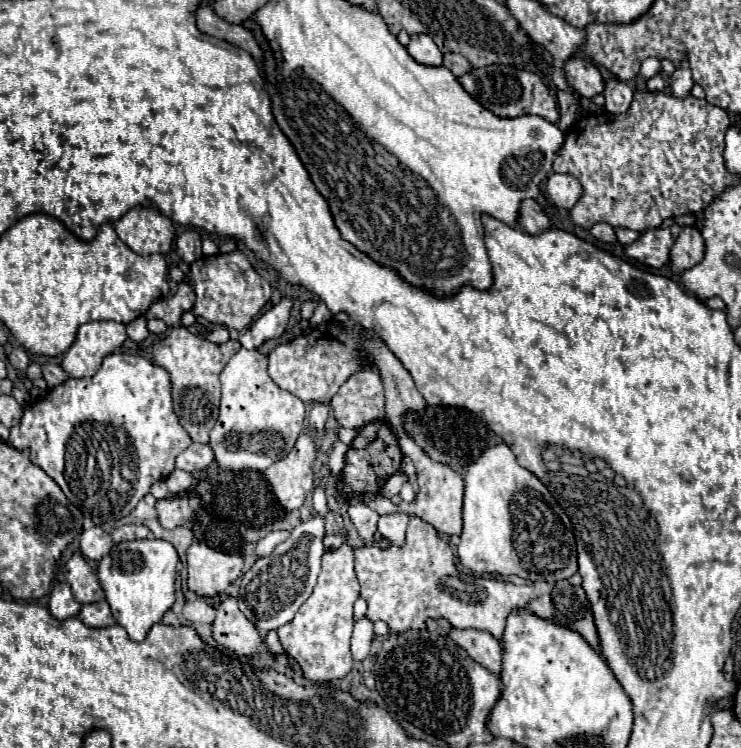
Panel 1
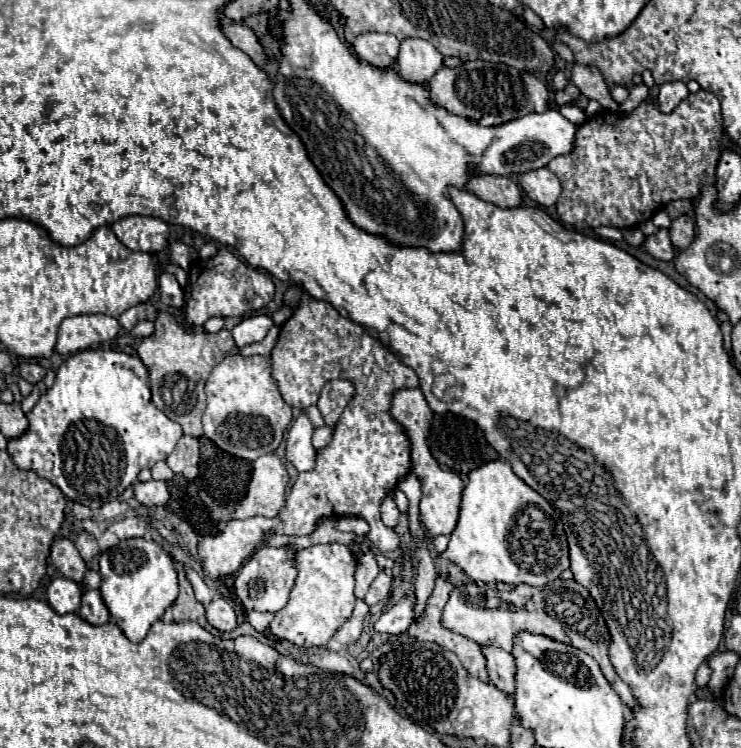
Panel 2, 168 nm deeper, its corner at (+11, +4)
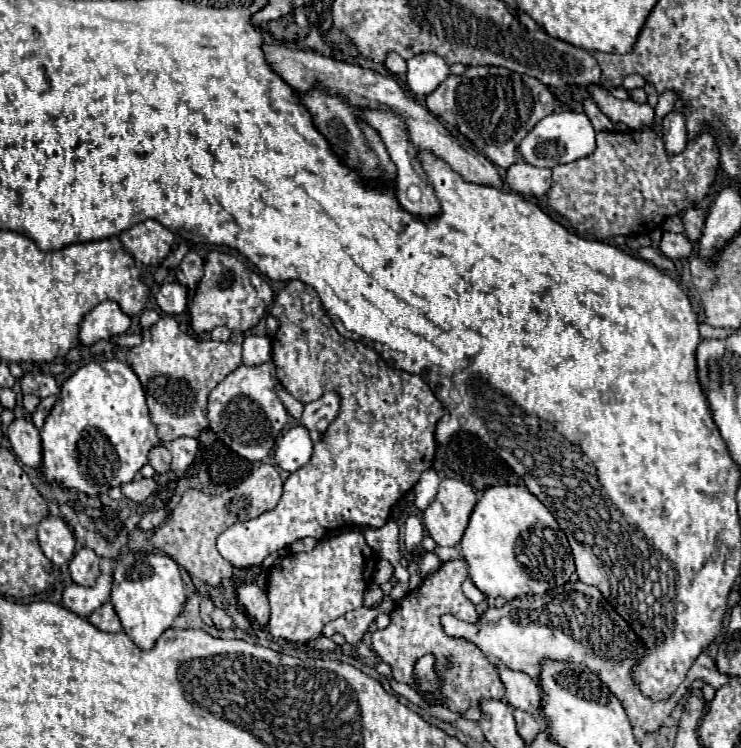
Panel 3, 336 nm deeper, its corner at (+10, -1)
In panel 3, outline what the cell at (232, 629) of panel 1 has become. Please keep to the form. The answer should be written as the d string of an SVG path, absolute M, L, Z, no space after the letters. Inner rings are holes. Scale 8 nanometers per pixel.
M214 608L210 618L212 618L212 622L214 622L214 626L218 630L228 630L232 626L232 618L230 618L230 614L224 608Z

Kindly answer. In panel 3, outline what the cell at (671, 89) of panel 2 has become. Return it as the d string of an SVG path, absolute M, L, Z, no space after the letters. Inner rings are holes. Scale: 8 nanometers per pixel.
M670 112L664 116L662 122L662 134L664 134L664 146L666 152L670 156L680 154L686 144L688 144L688 136L686 136L686 126L684 126L684 118L678 112Z

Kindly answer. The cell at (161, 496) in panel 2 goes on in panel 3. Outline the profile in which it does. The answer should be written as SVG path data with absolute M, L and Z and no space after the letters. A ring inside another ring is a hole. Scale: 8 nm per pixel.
M136 478L132 482L126 482L120 486L122 494L134 502L142 502L146 500L154 490L156 490L156 482L152 478Z

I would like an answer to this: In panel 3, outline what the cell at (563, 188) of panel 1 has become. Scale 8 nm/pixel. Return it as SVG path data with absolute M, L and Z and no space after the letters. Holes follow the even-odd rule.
M516 162L506 170L506 182L508 186L524 196L540 198L546 194L552 182L552 170L550 168L538 168L528 162Z

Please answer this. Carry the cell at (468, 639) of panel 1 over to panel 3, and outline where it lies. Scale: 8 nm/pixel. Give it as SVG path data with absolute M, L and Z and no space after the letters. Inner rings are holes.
M504 668L500 670L500 680L506 686L506 700L514 708L520 708L528 714L538 716L542 710L542 690L536 680L532 680L528 674Z

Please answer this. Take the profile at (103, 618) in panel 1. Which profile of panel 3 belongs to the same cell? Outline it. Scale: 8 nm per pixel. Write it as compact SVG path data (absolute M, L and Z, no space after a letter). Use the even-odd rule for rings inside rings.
M106 602L98 610L94 610L94 614L90 614L88 620L102 632L118 632L118 630L122 630L122 624L120 624L120 620L118 620L118 616L116 616L110 602Z

